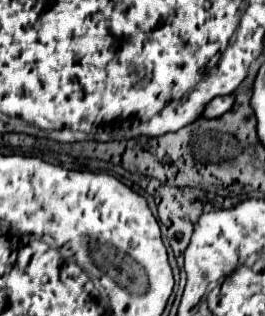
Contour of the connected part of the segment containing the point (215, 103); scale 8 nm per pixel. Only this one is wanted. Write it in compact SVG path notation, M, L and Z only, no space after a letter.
M229 94L229 96L217 96L217 98L213 98L211 104L205 108L205 114L203 114L203 116L207 116L207 118L221 116L221 114L229 112L229 110L233 108L233 104L235 104L235 96L233 96L233 94Z

